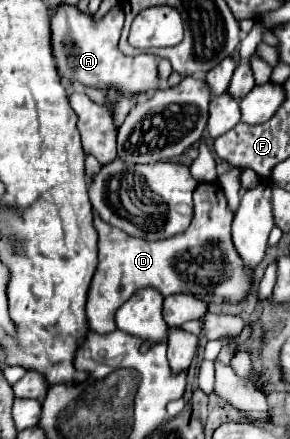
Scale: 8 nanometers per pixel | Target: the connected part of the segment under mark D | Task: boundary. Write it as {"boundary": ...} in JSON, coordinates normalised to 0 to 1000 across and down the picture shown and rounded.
{"boundary":[[[686,417],[666,435],[666,499],[645,526],[555,549],[445,540],[431,526],[362,508],[334,485],[321,513],[341,535],[341,608],[328,617],[300,727],[334,759],[397,754],[397,708],[486,654],[534,654],[569,677],[645,667],[707,690],[838,690],[872,654],[872,613],[859,613],[797,549],[797,476],[755,417]]]}

